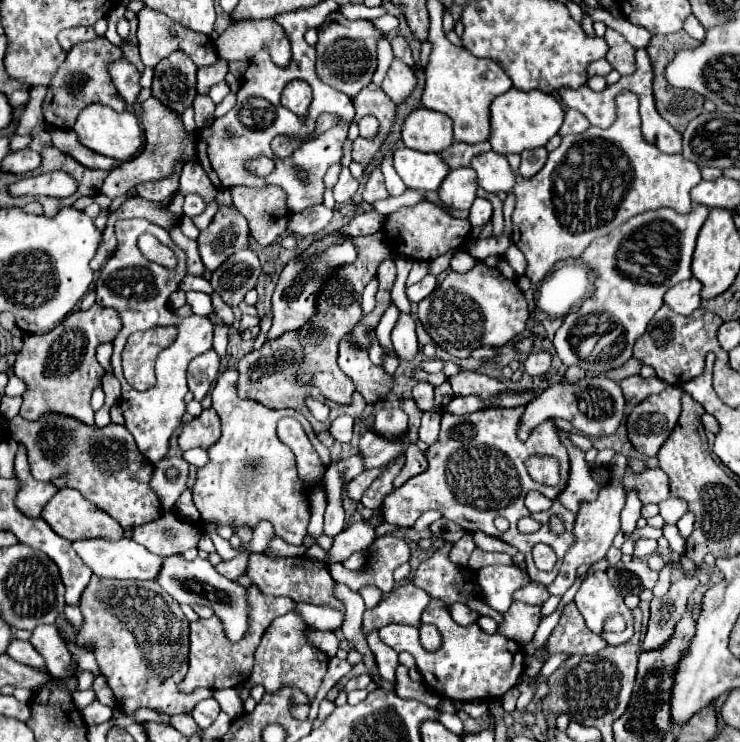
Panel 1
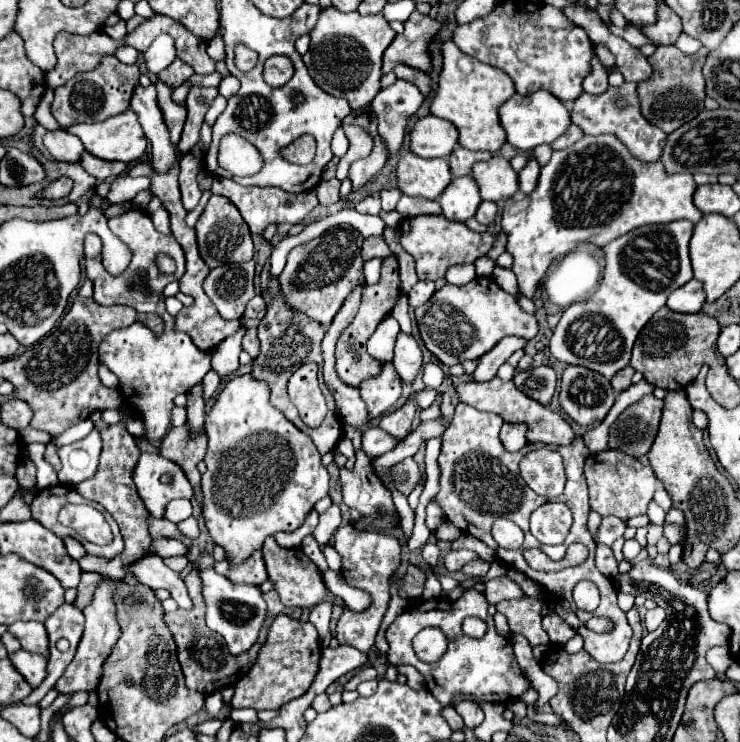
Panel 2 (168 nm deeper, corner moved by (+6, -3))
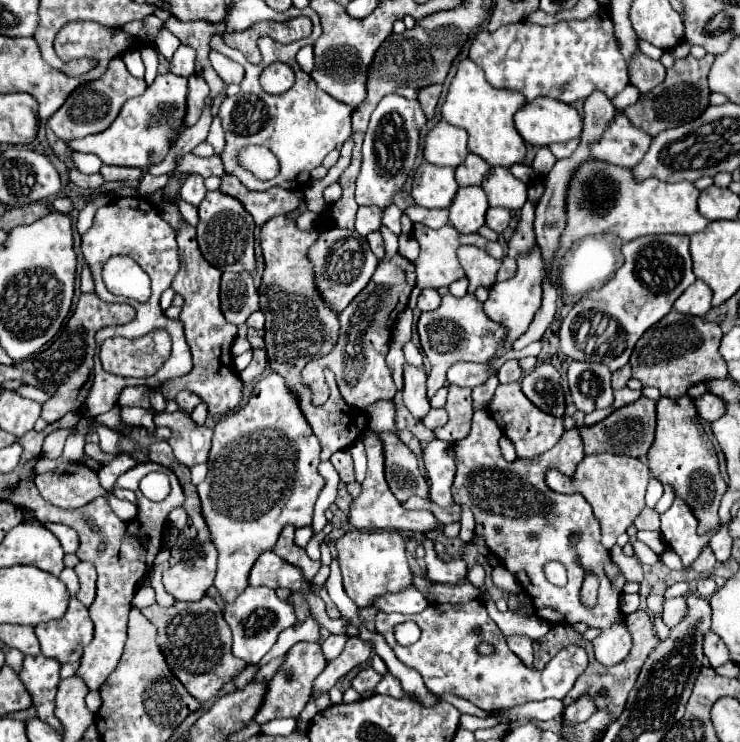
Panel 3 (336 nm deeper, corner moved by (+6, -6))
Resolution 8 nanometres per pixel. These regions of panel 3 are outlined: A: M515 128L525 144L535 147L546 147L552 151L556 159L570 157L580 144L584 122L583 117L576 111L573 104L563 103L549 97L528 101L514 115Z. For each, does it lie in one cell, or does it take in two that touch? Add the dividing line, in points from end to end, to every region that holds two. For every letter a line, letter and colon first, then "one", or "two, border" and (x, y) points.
A: two, border (579, 138), (575, 137), (570, 140), (553, 142), (547, 145)

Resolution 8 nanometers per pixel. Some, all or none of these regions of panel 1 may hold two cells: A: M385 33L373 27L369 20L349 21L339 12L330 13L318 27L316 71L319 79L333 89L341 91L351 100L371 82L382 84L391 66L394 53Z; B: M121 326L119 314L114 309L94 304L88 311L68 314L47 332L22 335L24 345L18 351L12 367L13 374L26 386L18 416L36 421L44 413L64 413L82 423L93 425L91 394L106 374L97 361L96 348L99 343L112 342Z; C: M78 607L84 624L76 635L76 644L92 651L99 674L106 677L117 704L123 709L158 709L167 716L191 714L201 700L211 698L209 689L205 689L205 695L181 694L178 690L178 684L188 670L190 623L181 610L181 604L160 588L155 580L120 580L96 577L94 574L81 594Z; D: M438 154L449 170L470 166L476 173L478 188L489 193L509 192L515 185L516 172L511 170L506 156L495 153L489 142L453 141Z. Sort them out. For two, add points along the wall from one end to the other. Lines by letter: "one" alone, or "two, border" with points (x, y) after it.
A: two, border (385, 37), (381, 37), (376, 42), (375, 68), (371, 78), (372, 81)
B: one
C: one
D: two, border (491, 150), (480, 152), (473, 156), (470, 159), (470, 165)

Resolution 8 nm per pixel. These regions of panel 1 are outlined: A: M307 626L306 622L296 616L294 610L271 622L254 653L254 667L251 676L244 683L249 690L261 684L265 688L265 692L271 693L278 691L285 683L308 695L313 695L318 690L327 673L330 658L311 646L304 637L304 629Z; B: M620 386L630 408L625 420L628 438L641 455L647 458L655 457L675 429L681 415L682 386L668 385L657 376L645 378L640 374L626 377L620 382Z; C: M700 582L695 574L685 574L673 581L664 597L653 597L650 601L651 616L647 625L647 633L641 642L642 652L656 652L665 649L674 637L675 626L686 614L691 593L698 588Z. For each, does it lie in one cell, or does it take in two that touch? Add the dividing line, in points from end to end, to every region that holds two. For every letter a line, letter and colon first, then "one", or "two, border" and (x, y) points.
A: one
B: two, border (668, 385), (662, 391), (651, 394), (630, 408)
C: one

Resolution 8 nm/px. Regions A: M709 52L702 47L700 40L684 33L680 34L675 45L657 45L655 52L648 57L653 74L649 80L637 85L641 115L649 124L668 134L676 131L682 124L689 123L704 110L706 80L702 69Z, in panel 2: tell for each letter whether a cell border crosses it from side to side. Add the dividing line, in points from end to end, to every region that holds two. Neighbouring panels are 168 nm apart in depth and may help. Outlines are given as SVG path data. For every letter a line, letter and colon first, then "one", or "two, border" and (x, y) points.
A: two, border (673, 45), (676, 45), (684, 53), (688, 54), (695, 53), (701, 46)

